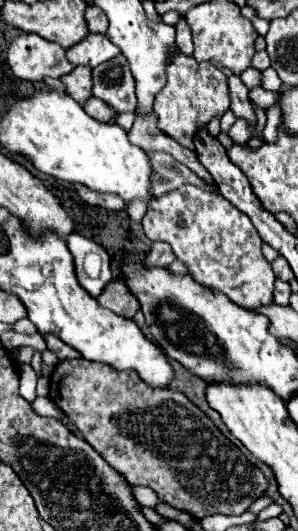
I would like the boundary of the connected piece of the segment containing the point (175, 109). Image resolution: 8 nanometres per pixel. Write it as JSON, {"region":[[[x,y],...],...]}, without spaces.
{"region":[[[180,49],[172,55],[166,67],[166,85],[154,99],[154,111],[158,113],[158,127],[176,139],[180,145],[194,149],[192,137],[198,127],[206,125],[212,117],[224,115],[230,105],[226,75],[212,63],[198,63],[194,57],[184,55]]]}

